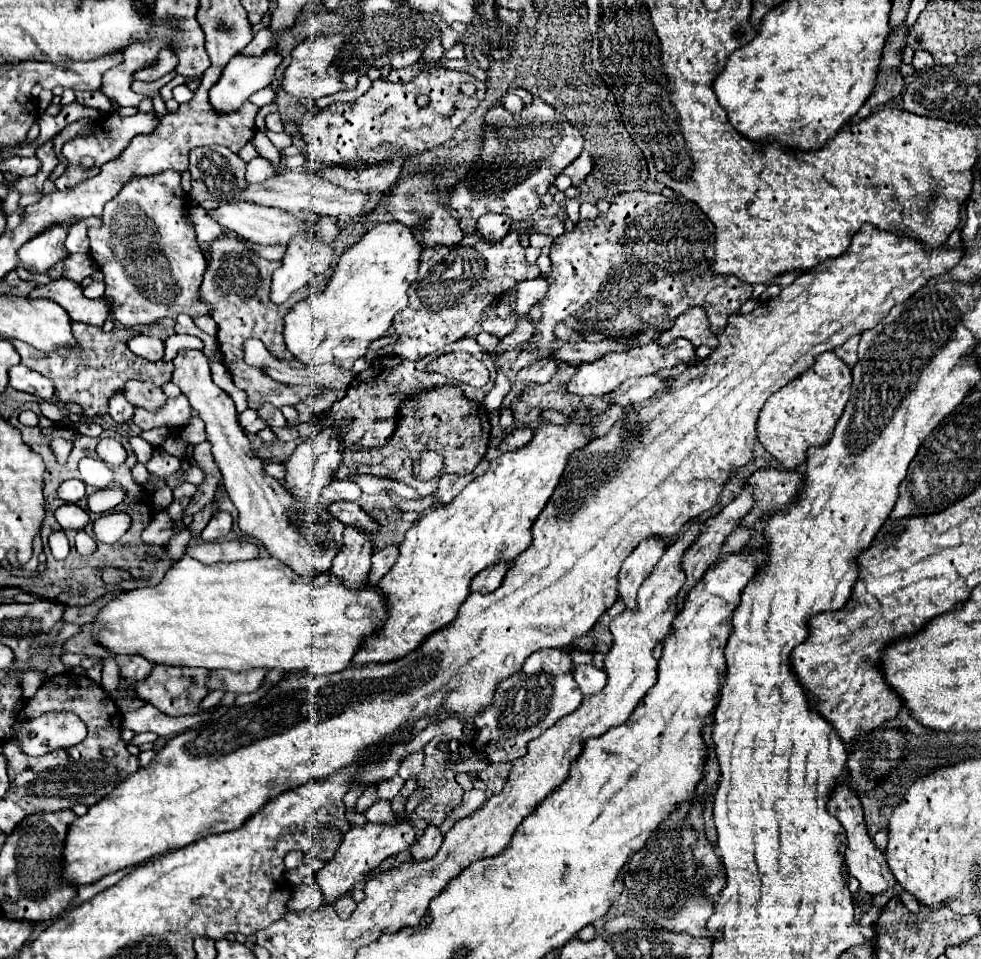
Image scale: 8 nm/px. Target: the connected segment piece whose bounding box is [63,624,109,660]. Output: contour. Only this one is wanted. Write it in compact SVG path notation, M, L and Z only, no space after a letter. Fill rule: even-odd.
M83 624L81 626L81 632L75 634L73 638L69 638L65 644L63 644L63 650L65 652L73 652L73 654L87 654L87 656L99 656L99 658L109 658L109 652L105 648L101 648L99 644L93 642L93 636L91 636L91 626L93 624Z

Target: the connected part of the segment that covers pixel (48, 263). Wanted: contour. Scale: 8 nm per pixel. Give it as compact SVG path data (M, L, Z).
M53 228L53 232L45 232L45 236L29 240L29 244L23 244L17 252L17 266L31 274L45 274L53 264L69 254L63 244L65 236L65 228Z

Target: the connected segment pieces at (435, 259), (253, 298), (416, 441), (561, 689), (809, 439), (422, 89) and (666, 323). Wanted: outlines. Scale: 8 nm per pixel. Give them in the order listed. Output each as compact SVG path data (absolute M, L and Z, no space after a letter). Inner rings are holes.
M473 232L457 244L457 248L429 248L421 252L417 280L409 286L409 306L397 312L393 326L399 330L399 340L393 344L393 354L403 360L421 360L427 354L467 336L485 308L499 300L517 282L539 276L539 266L529 264L525 248L519 242L519 232L509 232L501 242L489 244L481 234Z
M223 232L223 238L213 240L209 246L209 266L203 276L201 284L201 298L213 306L213 320L217 322L217 344L223 352L225 366L233 376L233 382L237 388L247 392L247 406L257 410L265 402L281 408L285 404L299 404L303 398L319 392L309 386L291 386L271 380L267 374L261 374L259 368L253 368L243 362L243 342L247 338L261 340L271 354L277 358L289 360L291 352L285 348L283 342L283 316L289 312L289 304L273 304L269 300L269 284L273 272L281 266L279 262L269 262L261 258L259 254L253 254L255 250L243 244L243 238L235 232Z
M441 386L433 392L413 396L403 404L401 424L397 424L397 432L391 436L389 444L383 448L365 450L353 446L349 452L343 452L341 466L335 472L337 480L353 480L359 474L371 474L377 478L389 478L397 482L405 482L417 490L419 496L429 496L437 490L439 478L417 482L411 474L413 462L425 450L435 450L445 456L445 470L455 474L471 474L479 460L485 456L489 446L491 426L487 422L487 412L481 404L469 402L463 392L455 386Z
M545 648L531 654L519 672L499 682L493 704L475 714L473 750L483 754L493 764L513 762L515 758L525 756L529 740L541 736L559 718L579 708L583 696L577 688L577 682L573 680L571 668L573 662L565 648Z
M823 352L815 358L815 364L807 372L797 376L767 400L757 424L759 442L787 470L795 470L805 462L805 452L809 446L825 446L829 442L849 394L851 368L833 352Z
M429 68L419 72L407 84L393 84L385 80L375 80L373 86L355 102L343 104L333 102L327 108L317 112L307 112L301 122L303 140L307 142L307 158L317 166L343 166L343 168L361 168L393 160L401 154L403 160L419 156L435 146L447 144L453 138L453 132L467 120L467 116L485 100L487 84L475 80L473 76L449 68ZM471 82L477 86L475 98L461 94L459 86ZM425 94L431 98L427 108L415 104L417 96Z
M635 190L635 192L625 192L625 194L619 194L611 200L611 208L605 212L605 214L599 214L595 220L579 220L575 224L575 228L571 232L565 232L563 236L555 238L553 246L551 246L551 270L549 274L545 274L545 280L549 282L549 290L547 294L543 296L543 300L539 302L541 304L541 320L537 324L533 324L533 336L531 336L531 346L529 350L541 350L541 348L547 348L553 340L555 340L555 326L557 324L567 324L569 328L577 330L577 332L601 332L609 338L615 338L615 340L629 340L633 338L635 334L643 332L645 328L649 326L655 326L659 328L661 332L663 330L669 330L673 326L673 320L687 312L689 308L693 306L701 306L709 318L709 326L713 330L713 334L721 334L727 326L727 318L737 312L749 298L751 298L751 292L753 292L753 286L751 284L745 284L745 282L739 282L735 276L727 276L727 282L725 276L719 276L713 272L713 242L715 242L715 226L713 222L701 212L701 208L689 200L685 200L683 196L663 196L663 194L647 194L643 190Z

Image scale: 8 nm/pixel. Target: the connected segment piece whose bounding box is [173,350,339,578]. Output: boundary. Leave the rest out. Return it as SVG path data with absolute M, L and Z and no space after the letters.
M181 350L173 362L173 384L181 388L191 408L195 408L199 418L205 422L207 442L211 444L211 452L223 474L223 484L239 510L239 530L261 540L273 558L279 558L299 576L315 578L317 574L327 572L339 548L327 548L325 518L317 518L317 506L289 500L285 488L275 478L265 474L263 460L255 456L247 434L241 432L241 426L237 424L237 410L231 396L211 380L207 356L199 350Z

